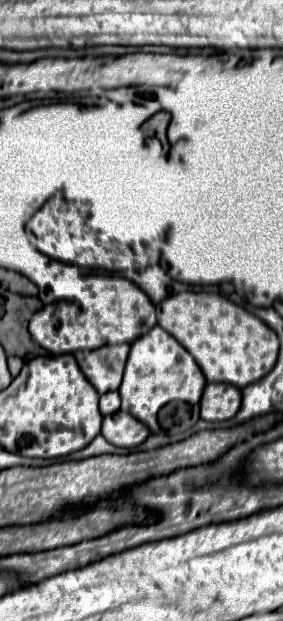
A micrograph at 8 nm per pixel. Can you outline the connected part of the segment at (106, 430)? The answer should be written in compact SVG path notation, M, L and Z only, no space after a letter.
M116 411L104 417L102 435L106 437L108 443L116 447L132 449L138 447L150 435L150 429L144 423L140 423L136 417L128 415L126 411Z

